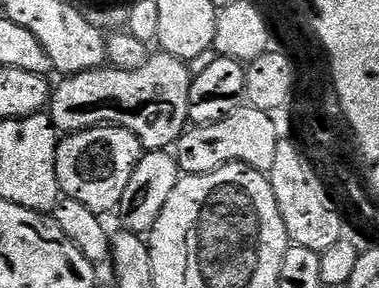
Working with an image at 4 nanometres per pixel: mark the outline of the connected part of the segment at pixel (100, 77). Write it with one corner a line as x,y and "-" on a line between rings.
157,51
149,55
147,62
138,66
138,70
118,70
111,66
101,66
73,76
64,76
61,84
57,83
52,90
50,101
52,125
60,134
81,132
87,128
101,126
125,128
139,138
141,149
150,152
163,152
171,149
190,124
188,107
190,106
190,86
193,73
188,72
188,68
189,65
185,61

